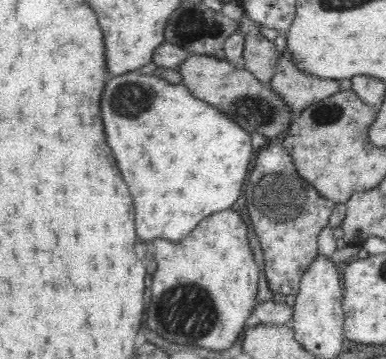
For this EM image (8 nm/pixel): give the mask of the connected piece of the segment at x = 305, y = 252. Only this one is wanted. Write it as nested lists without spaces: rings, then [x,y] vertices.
[[[314,189],[307,190],[309,198],[307,202],[303,204],[303,210],[293,218],[293,220],[271,220],[267,218],[265,214],[261,212],[253,212],[253,208],[249,206],[249,212],[251,212],[251,224],[255,226],[255,232],[259,234],[259,242],[261,250],[263,251],[263,260],[265,263],[264,275],[267,279],[267,286],[269,286],[270,292],[275,292],[275,294],[283,294],[283,296],[289,296],[289,294],[296,295],[300,289],[300,277],[304,276],[304,272],[307,271],[307,268],[312,264],[313,260],[317,258],[318,248],[317,241],[319,233],[329,224],[329,217],[332,215],[332,212],[335,208],[336,203],[322,198],[318,192]]]

